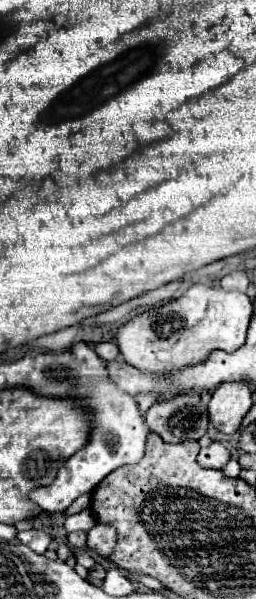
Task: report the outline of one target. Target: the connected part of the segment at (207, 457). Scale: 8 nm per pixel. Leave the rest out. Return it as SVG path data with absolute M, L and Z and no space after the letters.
M211 443L209 447L203 447L197 455L197 463L207 469L221 469L223 467L223 453L229 453L221 443Z

